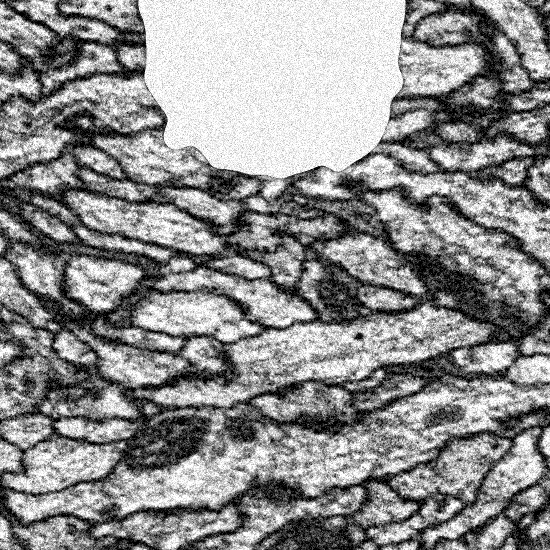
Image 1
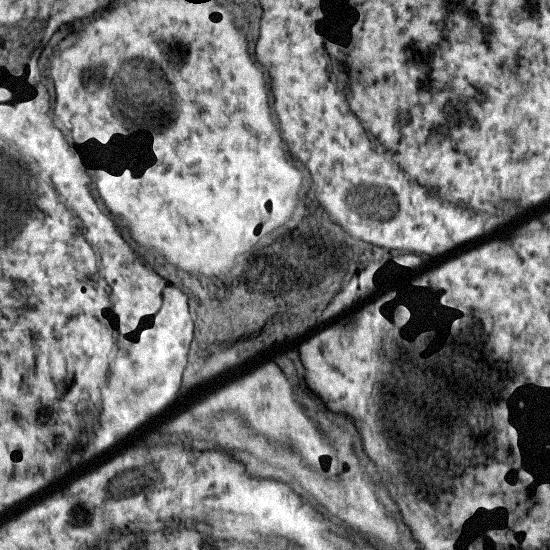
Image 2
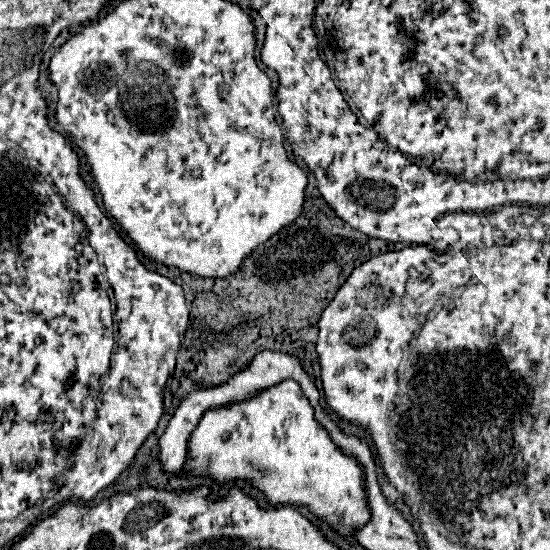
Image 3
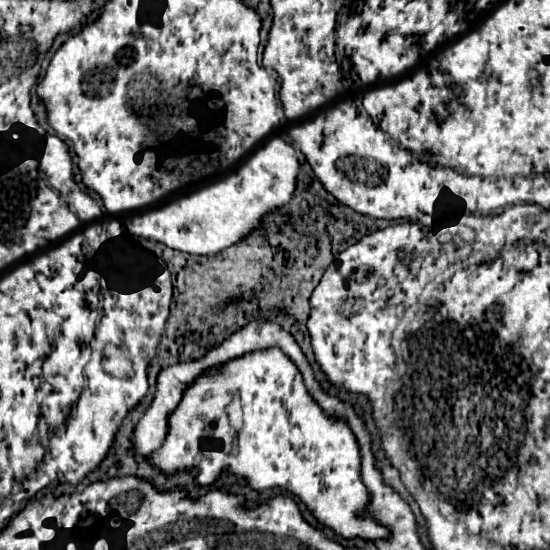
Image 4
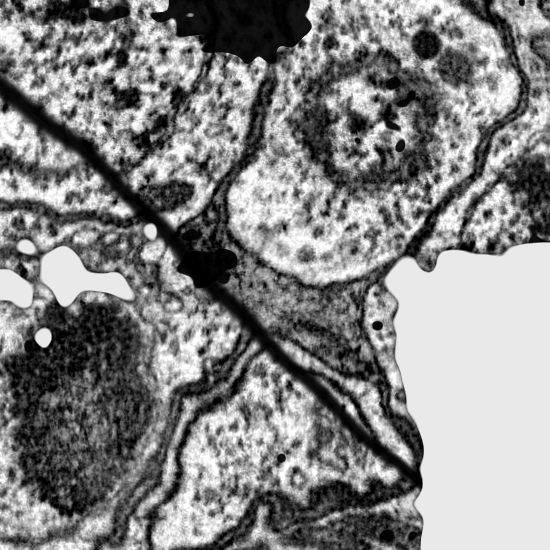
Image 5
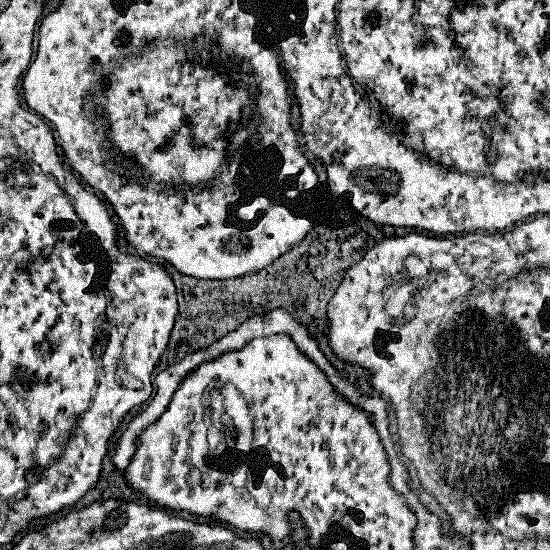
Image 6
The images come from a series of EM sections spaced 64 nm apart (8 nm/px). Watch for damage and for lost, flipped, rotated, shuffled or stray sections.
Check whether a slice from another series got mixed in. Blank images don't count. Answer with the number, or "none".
1

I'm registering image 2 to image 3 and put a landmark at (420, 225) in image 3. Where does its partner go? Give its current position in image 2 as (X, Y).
(424, 233)

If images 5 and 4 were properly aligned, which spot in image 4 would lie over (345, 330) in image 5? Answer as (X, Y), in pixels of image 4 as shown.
(188, 308)

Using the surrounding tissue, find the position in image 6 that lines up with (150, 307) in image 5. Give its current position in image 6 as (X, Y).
(411, 320)

